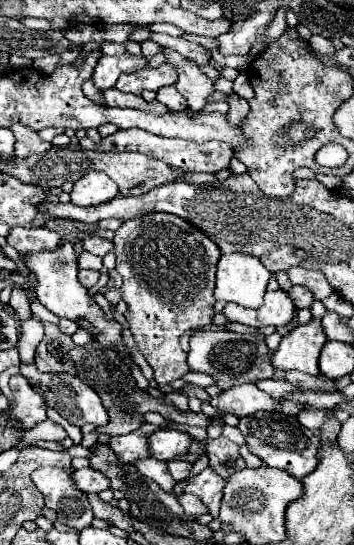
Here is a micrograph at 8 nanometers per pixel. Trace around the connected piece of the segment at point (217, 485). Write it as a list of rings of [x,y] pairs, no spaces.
[[[205,469],[187,481],[183,491],[197,495],[207,505],[211,515],[217,517],[221,497],[223,497],[223,487],[225,487],[225,481],[221,477],[217,477],[217,473],[213,473],[213,469]]]

